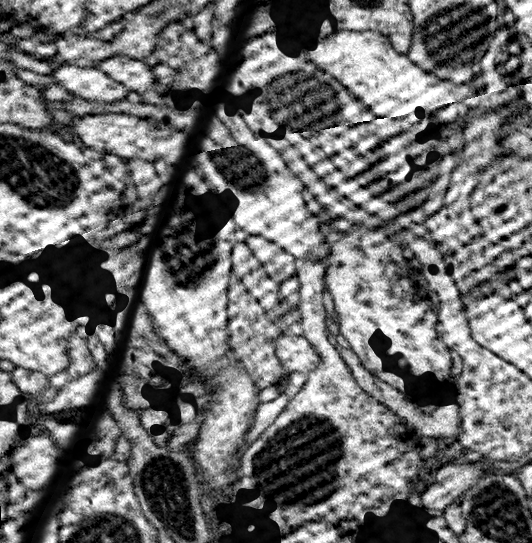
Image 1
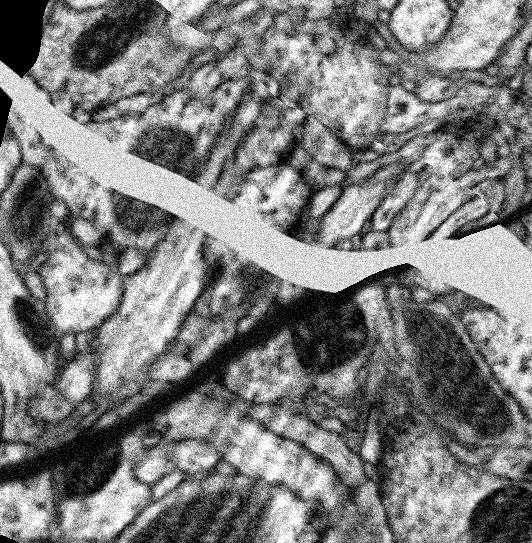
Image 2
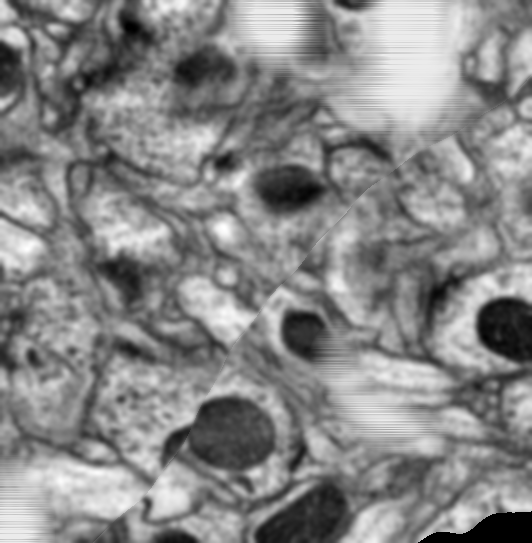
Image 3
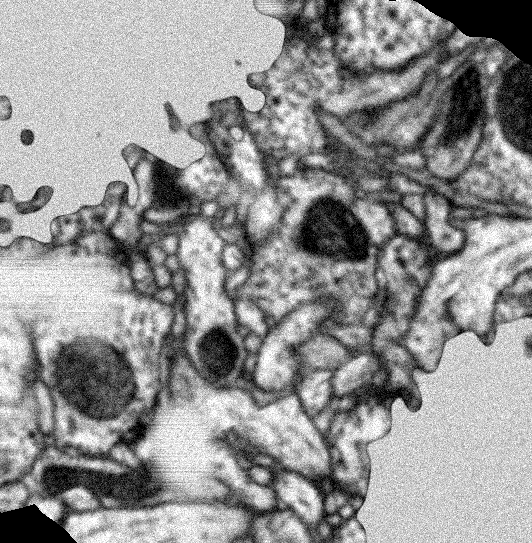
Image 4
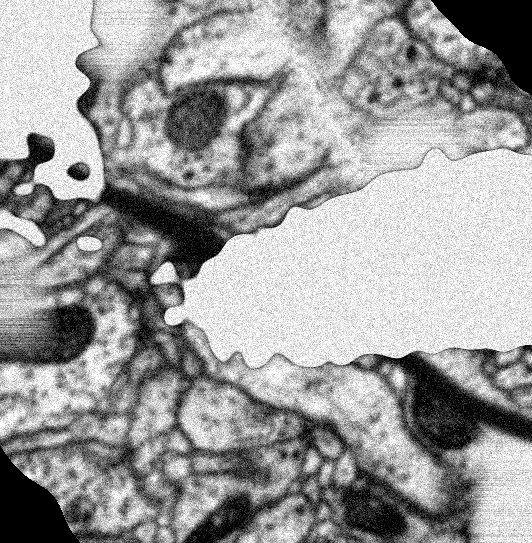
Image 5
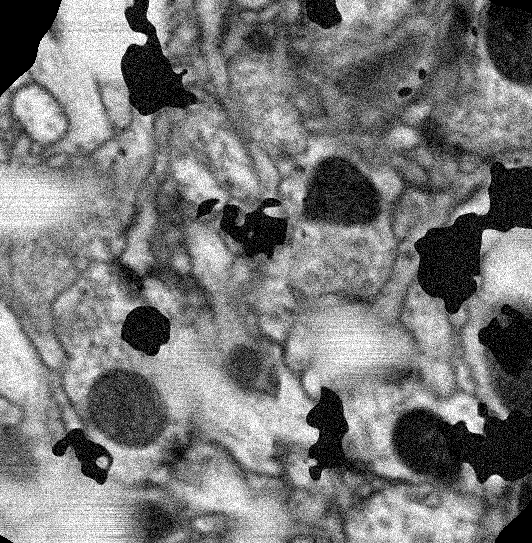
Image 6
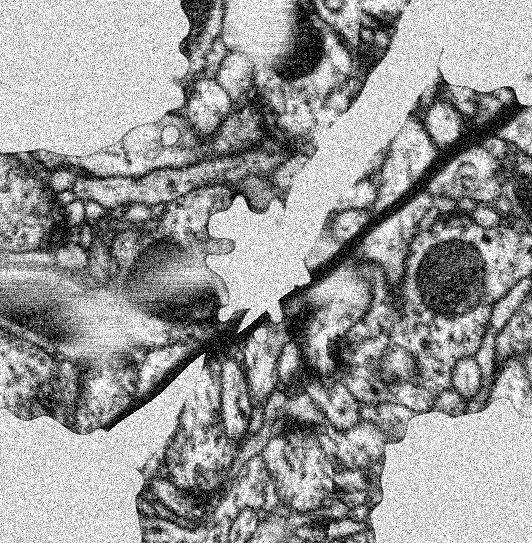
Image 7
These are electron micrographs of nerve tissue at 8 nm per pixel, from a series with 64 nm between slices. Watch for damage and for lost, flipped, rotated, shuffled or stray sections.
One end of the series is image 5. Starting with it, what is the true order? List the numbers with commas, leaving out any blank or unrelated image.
5, 1, 3, 4, 6, 7, 2

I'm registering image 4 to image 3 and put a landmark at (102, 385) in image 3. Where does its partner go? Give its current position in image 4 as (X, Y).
(69, 252)

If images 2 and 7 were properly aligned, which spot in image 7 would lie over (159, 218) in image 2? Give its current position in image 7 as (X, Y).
(429, 265)

